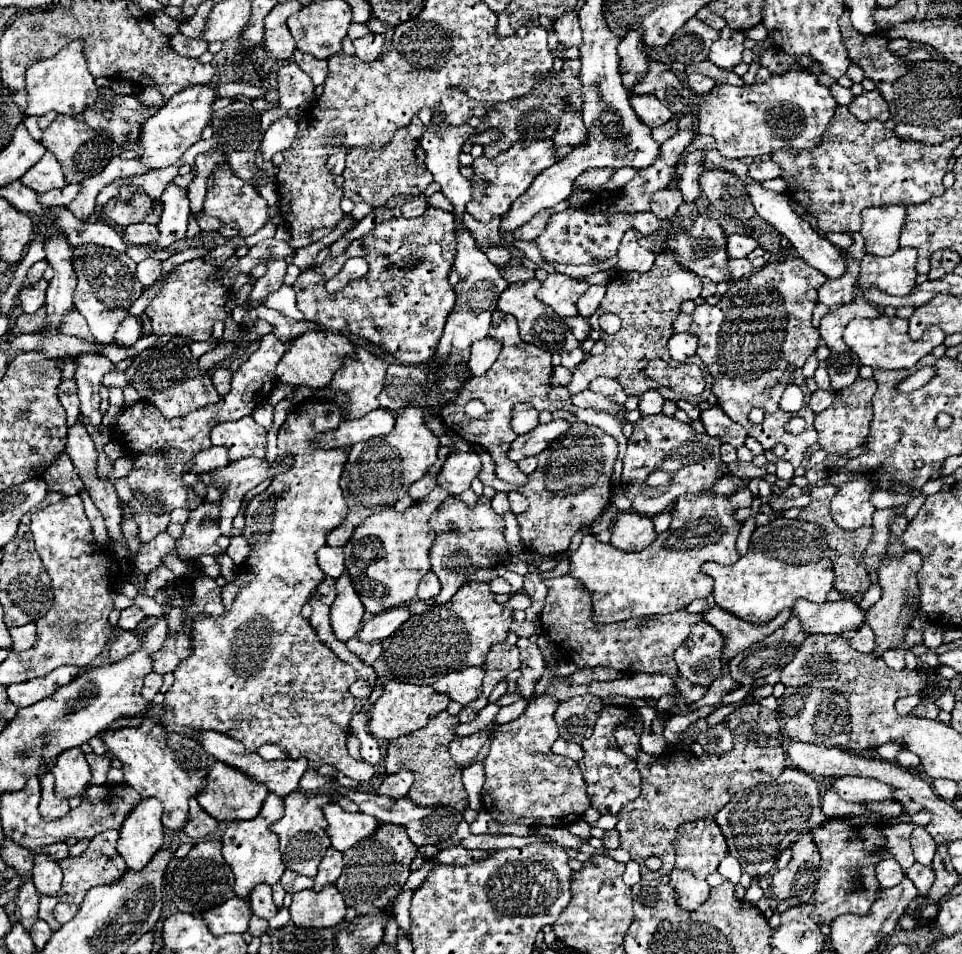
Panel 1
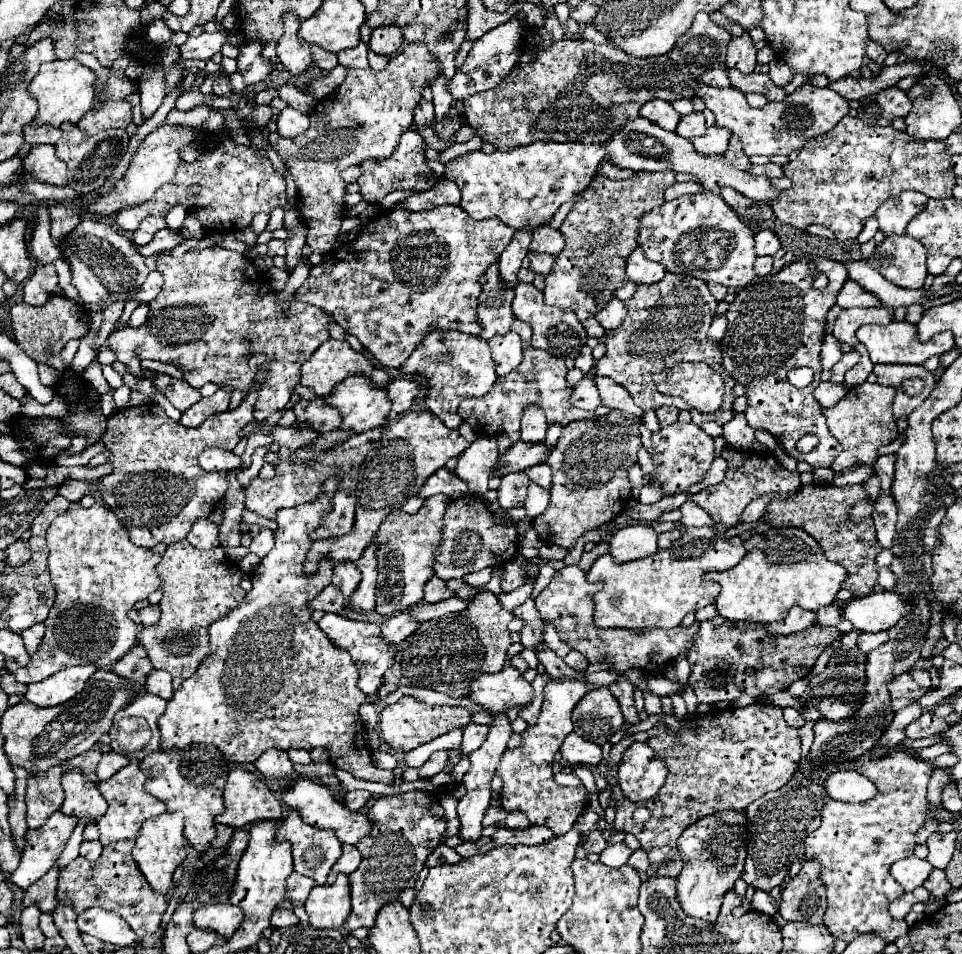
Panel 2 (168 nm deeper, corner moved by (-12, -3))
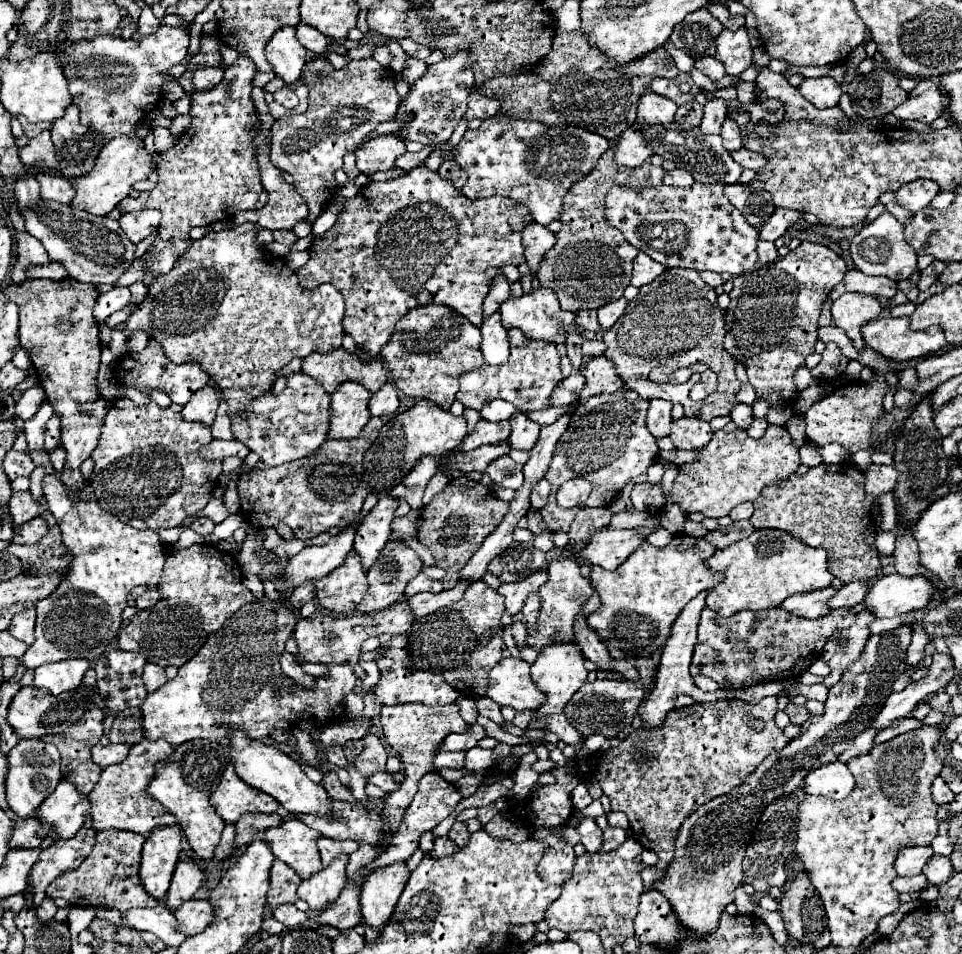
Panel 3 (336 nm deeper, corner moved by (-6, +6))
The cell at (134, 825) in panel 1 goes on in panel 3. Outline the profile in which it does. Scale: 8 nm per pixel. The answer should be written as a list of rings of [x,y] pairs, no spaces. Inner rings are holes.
[[[155,827],[141,851],[141,883],[149,895],[161,899],[171,883],[181,853],[181,827]]]

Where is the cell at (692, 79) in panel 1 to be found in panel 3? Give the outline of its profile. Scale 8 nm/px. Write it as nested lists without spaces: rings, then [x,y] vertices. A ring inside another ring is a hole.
[[[705,57],[705,59],[697,59],[695,67],[705,73],[711,81],[719,81],[725,77],[725,67],[721,65],[721,61],[717,61],[715,57]]]

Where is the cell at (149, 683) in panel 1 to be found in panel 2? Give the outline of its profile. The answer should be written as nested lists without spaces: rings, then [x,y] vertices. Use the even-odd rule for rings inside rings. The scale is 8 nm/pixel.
[[[153,670],[149,676],[147,676],[147,692],[149,694],[155,694],[155,696],[161,696],[163,700],[169,700],[173,696],[173,688],[171,688],[171,676],[169,672],[163,672],[163,670]]]

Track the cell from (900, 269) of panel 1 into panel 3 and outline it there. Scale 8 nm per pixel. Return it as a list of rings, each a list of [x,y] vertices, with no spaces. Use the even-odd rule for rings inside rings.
[[[887,211],[881,213],[873,223],[865,225],[855,235],[851,243],[851,257],[855,267],[865,275],[883,275],[883,277],[889,277],[891,281],[909,279],[917,271],[917,255],[913,247],[905,241],[903,225]]]

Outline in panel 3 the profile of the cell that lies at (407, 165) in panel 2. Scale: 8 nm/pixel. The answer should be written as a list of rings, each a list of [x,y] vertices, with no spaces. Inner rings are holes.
[[[397,135],[373,137],[355,151],[357,169],[367,177],[375,171],[389,171],[395,167],[395,159],[405,151],[405,141]]]

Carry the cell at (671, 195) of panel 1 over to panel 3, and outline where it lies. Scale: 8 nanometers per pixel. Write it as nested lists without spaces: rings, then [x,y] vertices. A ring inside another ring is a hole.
[[[673,169],[673,171],[667,171],[665,177],[663,177],[663,183],[665,185],[677,185],[677,187],[689,187],[693,185],[693,177],[689,175],[689,171],[685,169]]]

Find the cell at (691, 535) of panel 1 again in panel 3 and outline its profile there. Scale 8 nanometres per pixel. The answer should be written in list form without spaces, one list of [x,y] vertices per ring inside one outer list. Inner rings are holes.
[[[679,533],[665,547],[643,543],[615,571],[593,565],[591,585],[599,593],[601,607],[587,617],[589,627],[595,629],[601,639],[625,651],[627,657],[649,657],[651,651],[665,645],[681,609],[697,593],[709,591],[721,581],[704,564],[715,551],[717,547],[703,537]]]

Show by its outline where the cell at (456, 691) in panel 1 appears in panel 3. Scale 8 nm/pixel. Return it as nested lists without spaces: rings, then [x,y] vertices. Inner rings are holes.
[[[515,657],[501,659],[501,663],[497,663],[489,671],[489,685],[485,695],[501,707],[509,705],[515,711],[535,711],[545,701],[545,695],[541,695],[541,691],[533,687],[529,663]]]

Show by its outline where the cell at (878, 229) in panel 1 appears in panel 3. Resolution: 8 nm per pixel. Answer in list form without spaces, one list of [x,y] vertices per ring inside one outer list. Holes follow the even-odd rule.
[[[917,179],[917,181],[905,183],[903,187],[897,189],[895,191],[895,201],[903,209],[917,213],[919,209],[927,207],[937,193],[939,193],[937,183],[933,183],[929,179]]]

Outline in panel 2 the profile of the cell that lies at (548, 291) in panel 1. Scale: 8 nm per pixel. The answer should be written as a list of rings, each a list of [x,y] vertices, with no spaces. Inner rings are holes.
[[[637,172],[629,180],[607,180],[597,174],[561,226],[567,244],[545,278],[545,302],[561,310],[573,310],[579,320],[603,310],[615,290],[627,282],[625,260],[637,248],[639,216],[663,204],[663,192],[673,184],[675,172]]]

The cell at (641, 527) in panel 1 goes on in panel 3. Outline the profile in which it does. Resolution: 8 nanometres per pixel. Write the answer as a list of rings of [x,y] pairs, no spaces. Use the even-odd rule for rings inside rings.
[[[601,529],[597,531],[591,541],[583,549],[583,557],[591,565],[599,565],[607,571],[615,571],[629,553],[633,553],[645,537],[639,535],[635,529]]]

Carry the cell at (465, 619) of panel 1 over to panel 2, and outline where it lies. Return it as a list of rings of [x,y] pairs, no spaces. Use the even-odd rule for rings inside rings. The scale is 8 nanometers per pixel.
[[[479,592],[469,606],[459,614],[447,614],[437,620],[423,622],[417,632],[413,632],[399,646],[393,666],[385,672],[385,684],[379,688],[379,696],[395,692],[399,686],[417,686],[437,692],[445,692],[453,698],[467,696],[467,686],[471,680],[477,680],[481,674],[499,672],[507,660],[509,630],[507,624],[513,620],[513,614],[507,612],[493,592]]]

